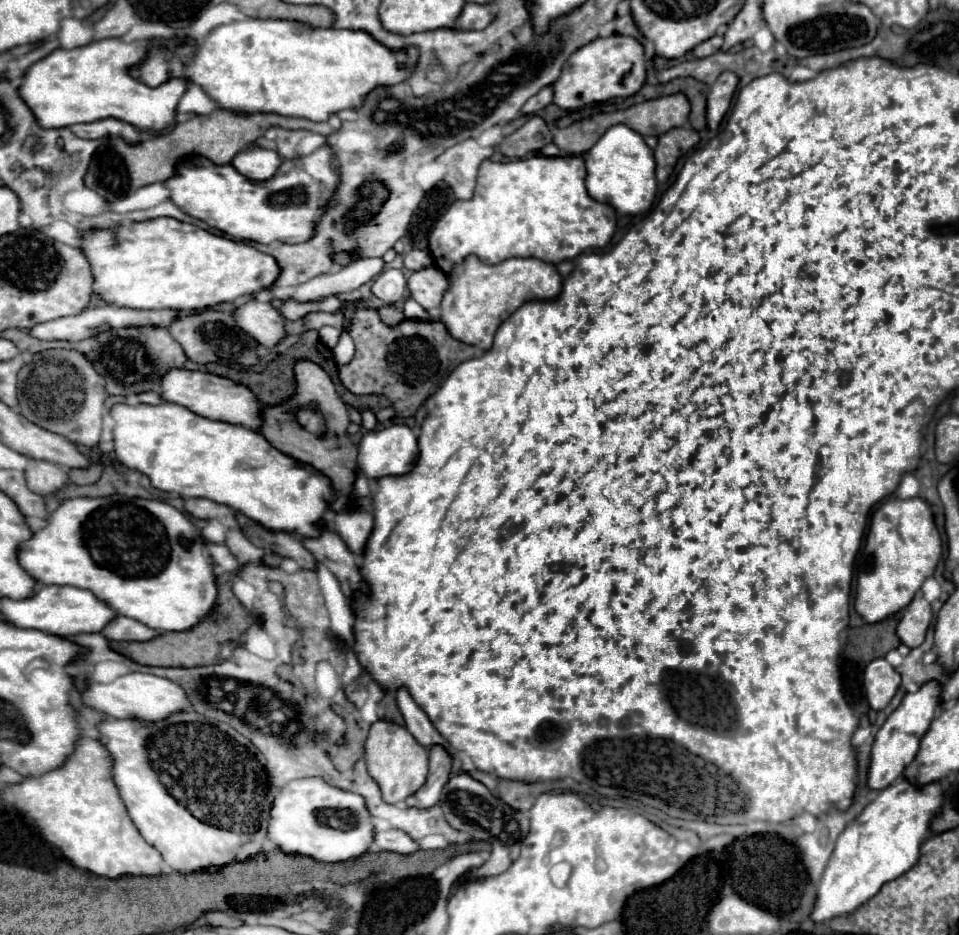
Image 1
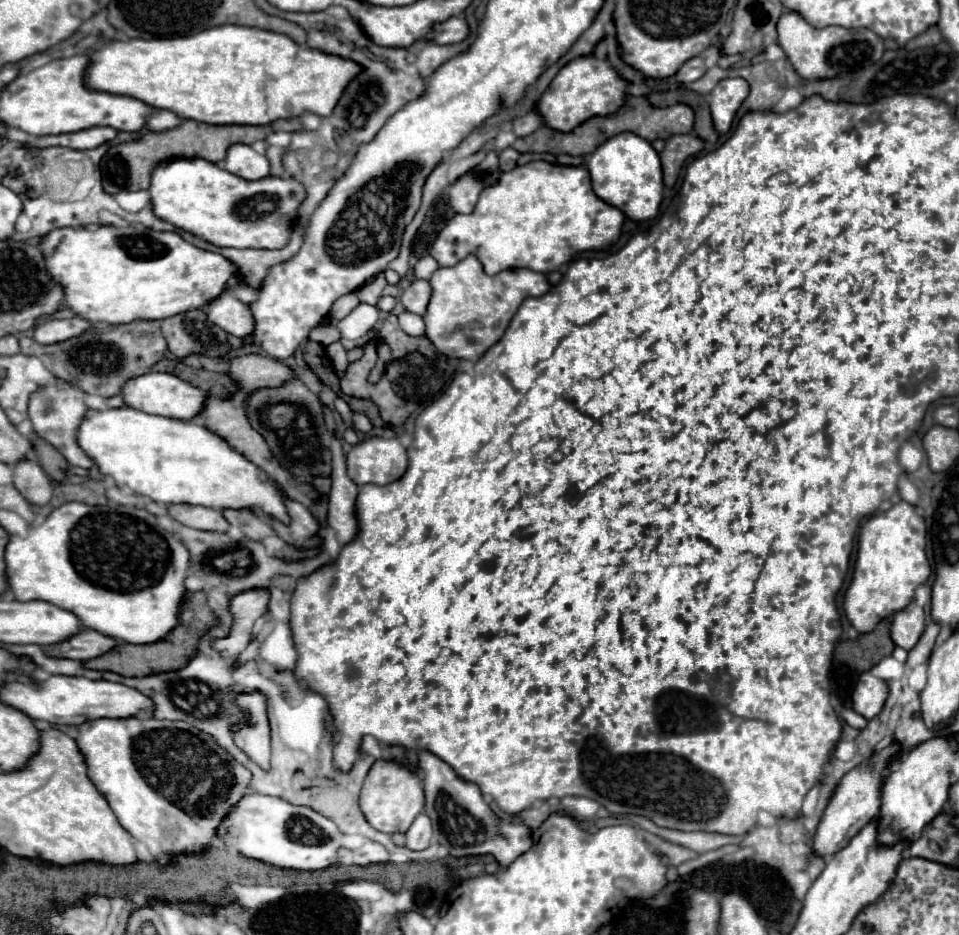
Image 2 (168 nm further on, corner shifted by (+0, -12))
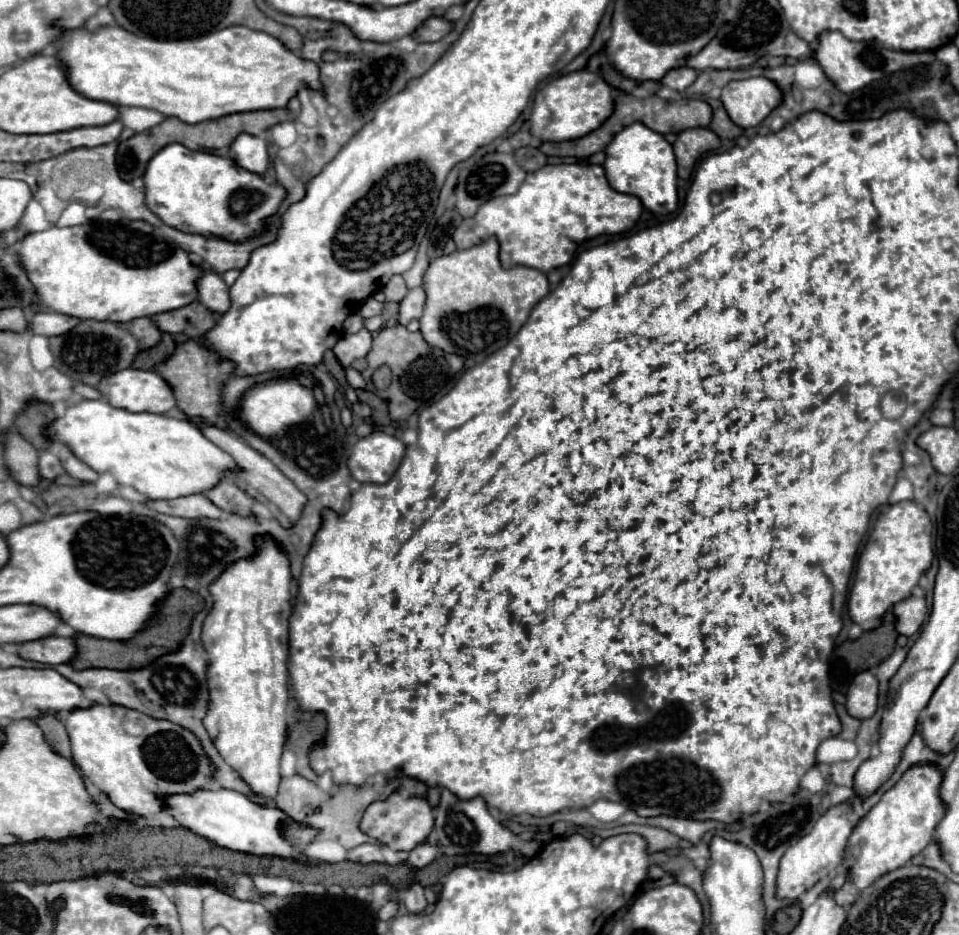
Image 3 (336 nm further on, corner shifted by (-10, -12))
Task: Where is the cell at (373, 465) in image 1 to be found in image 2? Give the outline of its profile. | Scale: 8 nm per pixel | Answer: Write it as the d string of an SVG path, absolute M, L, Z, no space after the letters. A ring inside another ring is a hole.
M367 438L347 454L349 478L359 486L391 484L407 472L407 464L407 450L397 438Z

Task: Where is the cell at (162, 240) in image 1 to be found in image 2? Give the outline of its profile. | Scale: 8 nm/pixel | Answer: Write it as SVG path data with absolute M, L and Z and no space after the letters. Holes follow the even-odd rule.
M141 224L117 228L117 226L93 226L93 228L59 228L49 232L41 240L41 250L53 272L53 280L65 288L65 304L81 318L89 322L127 324L133 320L165 320L181 312L191 312L209 306L227 288L229 280L241 280L237 264L223 258L217 252L201 250L185 242L177 232L157 232Z

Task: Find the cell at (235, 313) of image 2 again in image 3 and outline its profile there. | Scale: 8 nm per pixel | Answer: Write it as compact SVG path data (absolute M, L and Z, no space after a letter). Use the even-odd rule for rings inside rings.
M199 264L203 268L203 276L197 278L195 286L197 286L197 300L201 304L205 304L211 312L223 314L227 312L227 304L231 304L231 298L227 296L227 284L223 282L223 278L213 272L211 268L205 268L203 264Z

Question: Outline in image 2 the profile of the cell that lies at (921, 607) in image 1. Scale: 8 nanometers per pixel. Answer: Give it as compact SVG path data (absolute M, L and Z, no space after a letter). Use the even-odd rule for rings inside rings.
M911 602L907 608L899 610L893 616L891 638L903 650L915 648L915 644L919 642L923 632L925 632L925 612L915 602Z

